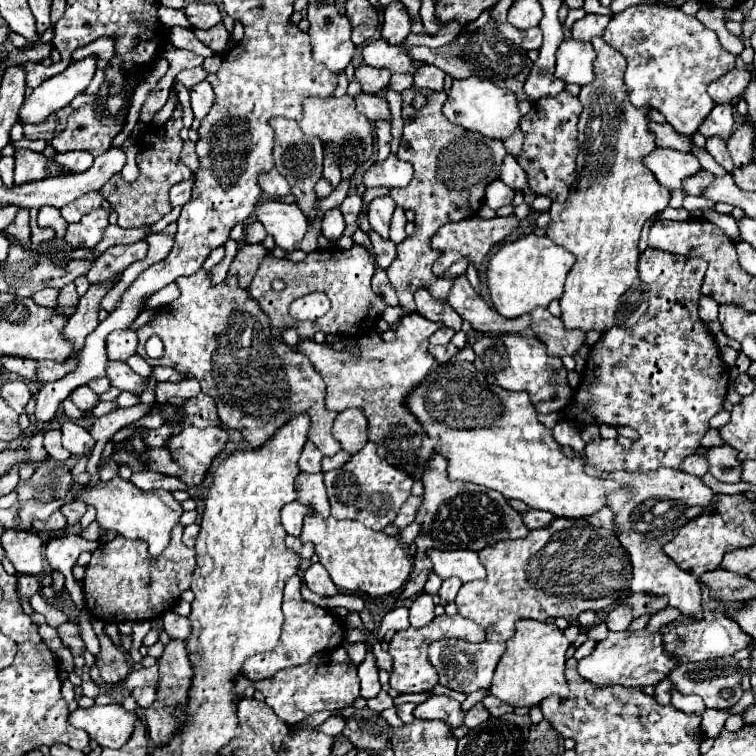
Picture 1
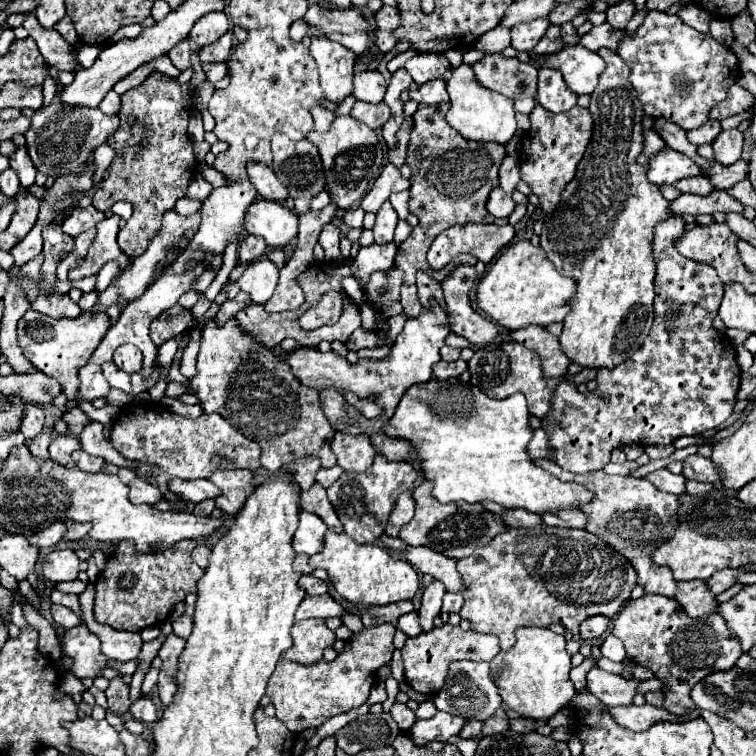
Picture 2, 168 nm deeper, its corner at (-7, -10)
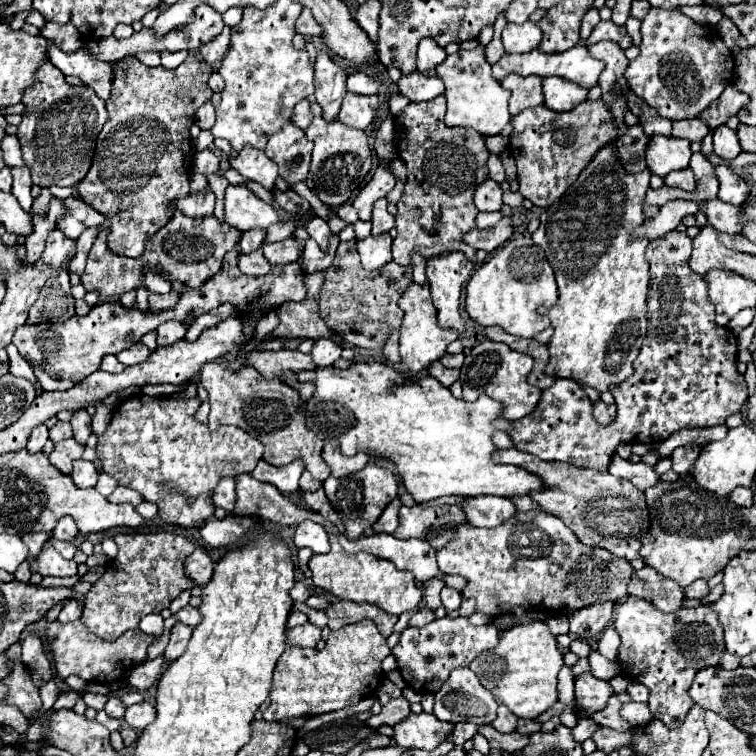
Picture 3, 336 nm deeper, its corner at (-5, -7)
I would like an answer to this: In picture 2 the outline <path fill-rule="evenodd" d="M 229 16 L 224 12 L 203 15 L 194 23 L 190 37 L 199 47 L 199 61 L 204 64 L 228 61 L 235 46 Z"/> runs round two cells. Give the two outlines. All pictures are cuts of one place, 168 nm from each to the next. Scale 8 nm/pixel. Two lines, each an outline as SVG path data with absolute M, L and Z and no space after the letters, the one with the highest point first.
M207 13L194 23L188 37L195 41L199 47L210 46L210 43L230 32L231 26L230 18L226 13Z
M231 31L227 32L222 38L210 43L210 46L201 47L201 51L198 53L199 61L202 65L213 62L226 62L228 61L234 46L234 34Z

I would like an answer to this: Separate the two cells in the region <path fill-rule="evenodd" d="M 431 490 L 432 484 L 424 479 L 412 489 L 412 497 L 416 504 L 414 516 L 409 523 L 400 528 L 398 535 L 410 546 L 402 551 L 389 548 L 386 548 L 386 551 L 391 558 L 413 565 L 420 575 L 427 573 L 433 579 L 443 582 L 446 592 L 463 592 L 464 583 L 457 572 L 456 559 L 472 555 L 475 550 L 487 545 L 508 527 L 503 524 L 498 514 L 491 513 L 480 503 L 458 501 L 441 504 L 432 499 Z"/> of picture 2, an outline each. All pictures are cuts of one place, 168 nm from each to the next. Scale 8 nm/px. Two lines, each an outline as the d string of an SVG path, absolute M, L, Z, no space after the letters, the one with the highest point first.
M424 479L412 489L412 497L416 504L414 516L409 523L400 528L398 535L410 546L430 547L446 557L462 559L472 555L475 550L487 545L496 535L508 529L498 514L491 513L480 503L458 501L441 504L432 499L431 490L432 484Z
M409 546L402 551L386 548L386 551L391 558L413 565L420 575L427 573L433 579L443 582L446 592L464 591L464 583L457 572L456 558L446 557L425 546Z

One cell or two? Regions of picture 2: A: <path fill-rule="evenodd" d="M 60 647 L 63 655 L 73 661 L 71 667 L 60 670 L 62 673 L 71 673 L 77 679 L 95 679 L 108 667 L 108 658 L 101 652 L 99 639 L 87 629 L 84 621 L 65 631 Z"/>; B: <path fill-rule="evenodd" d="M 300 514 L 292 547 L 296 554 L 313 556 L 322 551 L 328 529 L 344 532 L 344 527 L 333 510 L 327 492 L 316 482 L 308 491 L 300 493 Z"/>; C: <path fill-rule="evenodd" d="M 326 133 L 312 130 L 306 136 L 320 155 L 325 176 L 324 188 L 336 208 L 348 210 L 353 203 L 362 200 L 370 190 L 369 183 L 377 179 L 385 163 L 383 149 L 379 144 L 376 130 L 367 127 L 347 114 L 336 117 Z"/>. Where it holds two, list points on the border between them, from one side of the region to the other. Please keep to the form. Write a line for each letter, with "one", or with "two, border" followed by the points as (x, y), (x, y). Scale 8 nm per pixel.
A: one
B: two, border (301, 511), (313, 512), (328, 528)
C: one

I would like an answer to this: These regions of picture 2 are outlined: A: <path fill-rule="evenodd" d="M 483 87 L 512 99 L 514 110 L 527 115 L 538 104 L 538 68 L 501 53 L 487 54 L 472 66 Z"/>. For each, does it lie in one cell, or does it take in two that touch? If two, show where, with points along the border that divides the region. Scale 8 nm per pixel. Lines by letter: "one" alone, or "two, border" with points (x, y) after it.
A: one

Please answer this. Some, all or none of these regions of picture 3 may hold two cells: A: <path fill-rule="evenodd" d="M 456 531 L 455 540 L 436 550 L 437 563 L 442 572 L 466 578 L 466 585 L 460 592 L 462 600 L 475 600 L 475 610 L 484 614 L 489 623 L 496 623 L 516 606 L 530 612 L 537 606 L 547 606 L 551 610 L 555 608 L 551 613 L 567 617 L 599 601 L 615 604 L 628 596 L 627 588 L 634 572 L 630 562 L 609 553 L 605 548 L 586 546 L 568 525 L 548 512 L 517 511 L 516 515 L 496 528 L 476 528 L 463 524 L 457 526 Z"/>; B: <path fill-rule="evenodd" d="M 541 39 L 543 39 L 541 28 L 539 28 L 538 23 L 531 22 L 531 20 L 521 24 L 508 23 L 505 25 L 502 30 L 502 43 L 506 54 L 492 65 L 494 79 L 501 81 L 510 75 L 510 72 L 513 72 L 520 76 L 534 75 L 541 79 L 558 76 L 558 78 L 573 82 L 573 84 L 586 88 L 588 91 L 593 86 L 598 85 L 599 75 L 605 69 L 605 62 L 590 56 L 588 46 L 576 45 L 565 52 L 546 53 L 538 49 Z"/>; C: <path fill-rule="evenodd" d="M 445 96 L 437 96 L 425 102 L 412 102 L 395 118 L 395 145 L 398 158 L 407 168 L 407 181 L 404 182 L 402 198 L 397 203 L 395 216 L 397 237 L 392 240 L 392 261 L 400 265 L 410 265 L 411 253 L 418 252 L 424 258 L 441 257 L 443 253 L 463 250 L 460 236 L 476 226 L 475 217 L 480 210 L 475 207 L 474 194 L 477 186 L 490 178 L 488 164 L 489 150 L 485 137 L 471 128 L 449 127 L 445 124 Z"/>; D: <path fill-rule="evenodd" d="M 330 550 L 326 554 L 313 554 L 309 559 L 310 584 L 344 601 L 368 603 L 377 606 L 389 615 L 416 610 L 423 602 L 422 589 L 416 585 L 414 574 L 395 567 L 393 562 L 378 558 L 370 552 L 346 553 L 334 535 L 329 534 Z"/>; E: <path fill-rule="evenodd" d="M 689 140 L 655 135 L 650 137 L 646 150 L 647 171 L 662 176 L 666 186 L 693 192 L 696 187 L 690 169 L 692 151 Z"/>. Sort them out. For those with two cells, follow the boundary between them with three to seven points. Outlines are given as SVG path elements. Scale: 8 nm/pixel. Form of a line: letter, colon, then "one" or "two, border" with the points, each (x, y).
A: one
B: two, border (537, 49), (535, 48), (523, 53), (506, 53)
C: one
D: one
E: two, border (689, 167), (673, 170), (663, 178)

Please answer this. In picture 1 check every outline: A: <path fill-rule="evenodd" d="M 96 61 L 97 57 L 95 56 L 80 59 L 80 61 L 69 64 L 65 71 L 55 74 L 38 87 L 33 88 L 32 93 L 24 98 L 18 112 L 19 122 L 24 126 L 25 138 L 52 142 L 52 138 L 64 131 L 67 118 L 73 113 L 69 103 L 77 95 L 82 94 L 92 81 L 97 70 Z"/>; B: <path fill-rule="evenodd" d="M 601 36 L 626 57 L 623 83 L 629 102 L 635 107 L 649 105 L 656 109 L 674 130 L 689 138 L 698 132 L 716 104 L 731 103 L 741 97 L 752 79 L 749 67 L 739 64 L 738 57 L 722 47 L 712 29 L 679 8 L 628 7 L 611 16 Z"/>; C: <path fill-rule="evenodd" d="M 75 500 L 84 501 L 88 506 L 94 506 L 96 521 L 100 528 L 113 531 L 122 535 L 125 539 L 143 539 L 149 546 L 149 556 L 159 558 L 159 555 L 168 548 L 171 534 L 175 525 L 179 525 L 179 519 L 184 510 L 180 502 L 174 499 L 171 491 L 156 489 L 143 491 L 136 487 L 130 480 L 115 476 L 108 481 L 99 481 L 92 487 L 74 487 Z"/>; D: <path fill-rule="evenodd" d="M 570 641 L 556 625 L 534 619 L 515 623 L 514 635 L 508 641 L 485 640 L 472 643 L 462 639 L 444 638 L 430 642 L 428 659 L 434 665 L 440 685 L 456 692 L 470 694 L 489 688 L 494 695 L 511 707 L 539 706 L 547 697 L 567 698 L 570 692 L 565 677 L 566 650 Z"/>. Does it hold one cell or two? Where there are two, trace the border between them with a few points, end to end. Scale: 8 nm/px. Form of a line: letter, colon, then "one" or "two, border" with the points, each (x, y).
A: two, border (68, 106), (59, 108), (39, 123), (27, 123), (24, 126)
B: two, border (739, 64), (716, 78), (707, 87), (707, 93), (716, 103)
C: one
D: two, border (505, 641), (505, 650), (498, 659), (492, 673), (489, 688)

